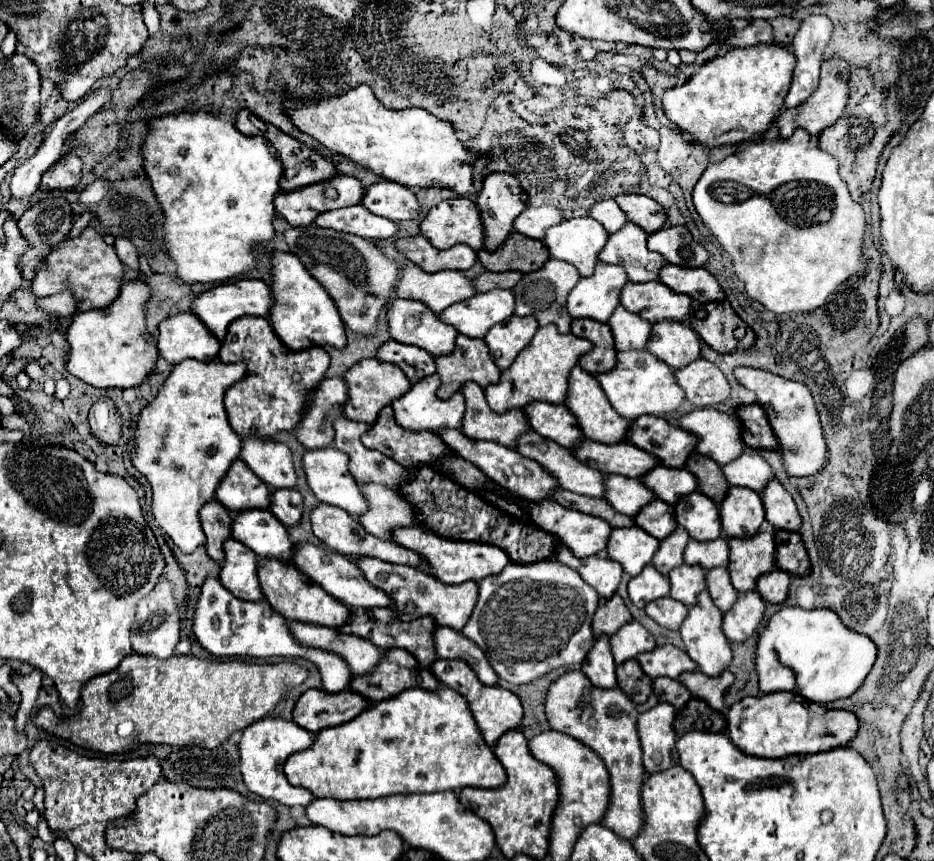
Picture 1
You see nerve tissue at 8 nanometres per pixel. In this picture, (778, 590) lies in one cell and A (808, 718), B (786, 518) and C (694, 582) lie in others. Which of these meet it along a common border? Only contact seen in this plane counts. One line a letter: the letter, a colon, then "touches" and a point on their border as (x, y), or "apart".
A: apart
B: apart
C: apart

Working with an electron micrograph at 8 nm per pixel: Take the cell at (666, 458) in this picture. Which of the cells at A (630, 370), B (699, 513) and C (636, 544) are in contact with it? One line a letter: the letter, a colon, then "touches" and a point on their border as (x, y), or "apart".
A: touches (646, 415)
B: apart
C: apart

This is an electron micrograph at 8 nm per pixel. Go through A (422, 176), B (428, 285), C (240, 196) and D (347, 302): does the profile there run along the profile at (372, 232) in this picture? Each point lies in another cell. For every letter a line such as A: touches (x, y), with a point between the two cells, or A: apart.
A: apart
B: apart
C: apart
D: touches (344, 232)

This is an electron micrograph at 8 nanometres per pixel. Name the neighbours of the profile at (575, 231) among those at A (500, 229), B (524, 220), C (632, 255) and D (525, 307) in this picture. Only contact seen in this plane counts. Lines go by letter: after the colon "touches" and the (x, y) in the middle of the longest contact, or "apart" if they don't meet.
A: apart
B: touches (551, 226)
C: touches (603, 248)
D: touches (569, 263)

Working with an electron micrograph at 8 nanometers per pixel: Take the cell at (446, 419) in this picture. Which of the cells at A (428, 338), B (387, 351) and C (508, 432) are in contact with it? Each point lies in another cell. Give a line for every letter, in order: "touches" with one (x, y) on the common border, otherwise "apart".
A: apart
B: touches (423, 377)
C: touches (465, 409)

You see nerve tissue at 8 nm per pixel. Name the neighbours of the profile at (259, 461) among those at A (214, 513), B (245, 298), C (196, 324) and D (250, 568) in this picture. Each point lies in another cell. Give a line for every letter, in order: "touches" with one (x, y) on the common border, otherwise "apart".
A: apart
B: apart
C: apart
D: apart

